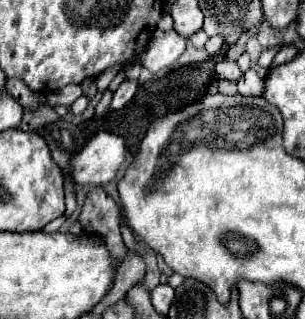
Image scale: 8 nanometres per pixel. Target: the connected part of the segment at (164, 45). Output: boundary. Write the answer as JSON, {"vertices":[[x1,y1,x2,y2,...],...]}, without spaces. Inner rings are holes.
{"vertices":[[155,30,149,38,145,52,139,56,139,62,149,72,159,72,177,62,183,50,185,50,185,38,181,38,175,30,169,32]]}

